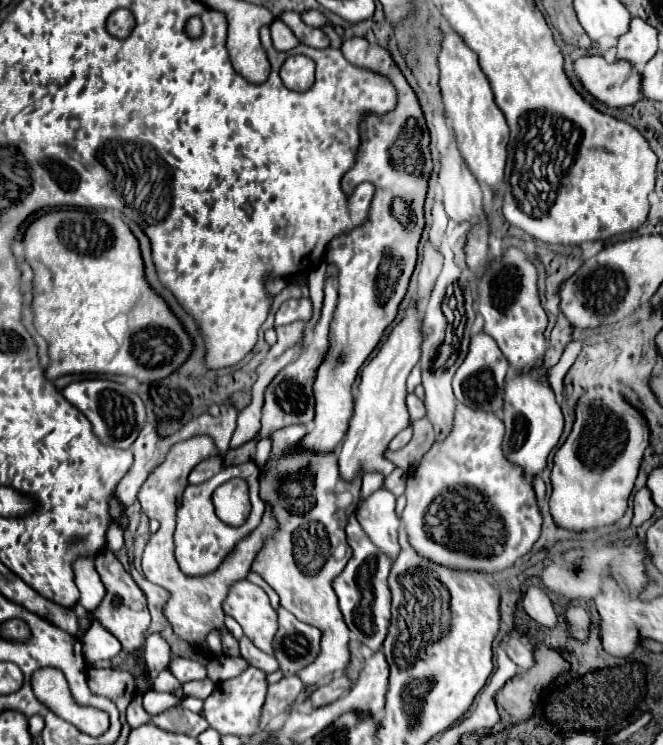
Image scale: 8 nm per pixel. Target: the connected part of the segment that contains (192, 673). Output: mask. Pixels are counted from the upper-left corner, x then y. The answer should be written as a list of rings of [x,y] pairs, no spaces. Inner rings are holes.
[[[172,656],[168,670],[174,674],[174,678],[178,678],[182,684],[190,682],[190,680],[202,680],[206,678],[206,668],[190,658],[180,658],[180,656]]]

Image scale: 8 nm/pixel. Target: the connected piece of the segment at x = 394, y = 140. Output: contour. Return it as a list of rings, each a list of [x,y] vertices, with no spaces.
[[[352,36],[344,40],[342,54],[350,64],[370,68],[394,82],[398,88],[398,108],[386,116],[370,114],[362,120],[362,148],[358,152],[356,166],[342,178],[344,192],[354,192],[360,182],[372,182],[376,186],[376,196],[370,210],[370,224],[330,242],[330,262],[338,266],[338,306],[330,326],[330,350],[318,368],[314,382],[314,426],[296,444],[298,450],[314,454],[334,452],[342,442],[354,410],[352,384],[356,382],[364,362],[380,344],[384,330],[398,316],[400,302],[408,292],[410,276],[418,262],[418,244],[426,226],[424,202],[428,194],[428,180],[434,170],[430,132],[418,96],[398,70],[389,51],[378,44],[368,44],[366,38]]]

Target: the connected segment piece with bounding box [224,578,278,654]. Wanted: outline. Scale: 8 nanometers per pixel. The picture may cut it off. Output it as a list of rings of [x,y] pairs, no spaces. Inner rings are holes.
[[[246,578],[238,580],[224,600],[224,612],[230,612],[228,616],[242,626],[244,636],[248,636],[254,646],[266,654],[272,654],[272,638],[278,630],[278,614],[270,606],[266,594],[262,594],[260,586]]]

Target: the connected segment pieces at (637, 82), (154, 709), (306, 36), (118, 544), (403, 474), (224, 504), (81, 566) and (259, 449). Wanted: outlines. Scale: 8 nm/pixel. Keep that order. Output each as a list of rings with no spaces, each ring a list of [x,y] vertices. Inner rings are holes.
[[[584,56],[576,60],[576,72],[584,88],[608,106],[624,108],[642,96],[642,74],[626,60],[608,64],[602,56]]]
[[[150,690],[144,694],[144,710],[150,714],[150,716],[156,716],[164,710],[168,710],[170,706],[176,706],[181,704],[187,696],[182,697],[174,696],[174,694],[164,694],[164,692],[156,692],[156,690]]]
[[[282,12],[280,14],[280,20],[284,24],[288,24],[292,28],[292,32],[296,34],[296,38],[306,44],[306,46],[312,46],[312,48],[328,48],[330,46],[330,38],[320,30],[320,28],[310,28],[306,26],[302,20],[300,20],[300,14],[298,12]]]
[[[112,524],[108,528],[108,546],[112,552],[118,552],[122,546],[124,546],[124,540],[122,540],[122,528],[118,524]]]
[[[396,468],[396,470],[392,470],[392,474],[384,476],[382,488],[386,488],[388,492],[392,492],[394,496],[400,496],[400,494],[404,494],[406,478],[408,478],[408,472],[402,470],[402,468]]]
[[[228,480],[214,492],[214,508],[222,522],[244,524],[250,510],[248,490],[244,480]]]
[[[78,558],[74,560],[74,581],[80,592],[78,603],[88,611],[100,606],[100,602],[106,596],[104,584],[100,580],[100,574],[96,572],[94,558]]]
[[[270,439],[260,440],[257,442],[254,461],[259,467],[262,467],[266,463],[271,451],[271,447],[272,443]]]

